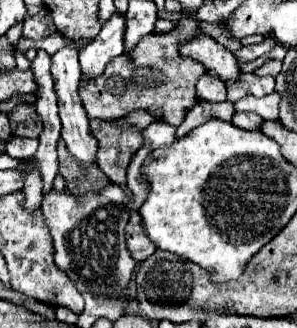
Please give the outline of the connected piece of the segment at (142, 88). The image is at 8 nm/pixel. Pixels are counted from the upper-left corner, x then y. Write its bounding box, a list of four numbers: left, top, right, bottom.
[78,20,204,126]

